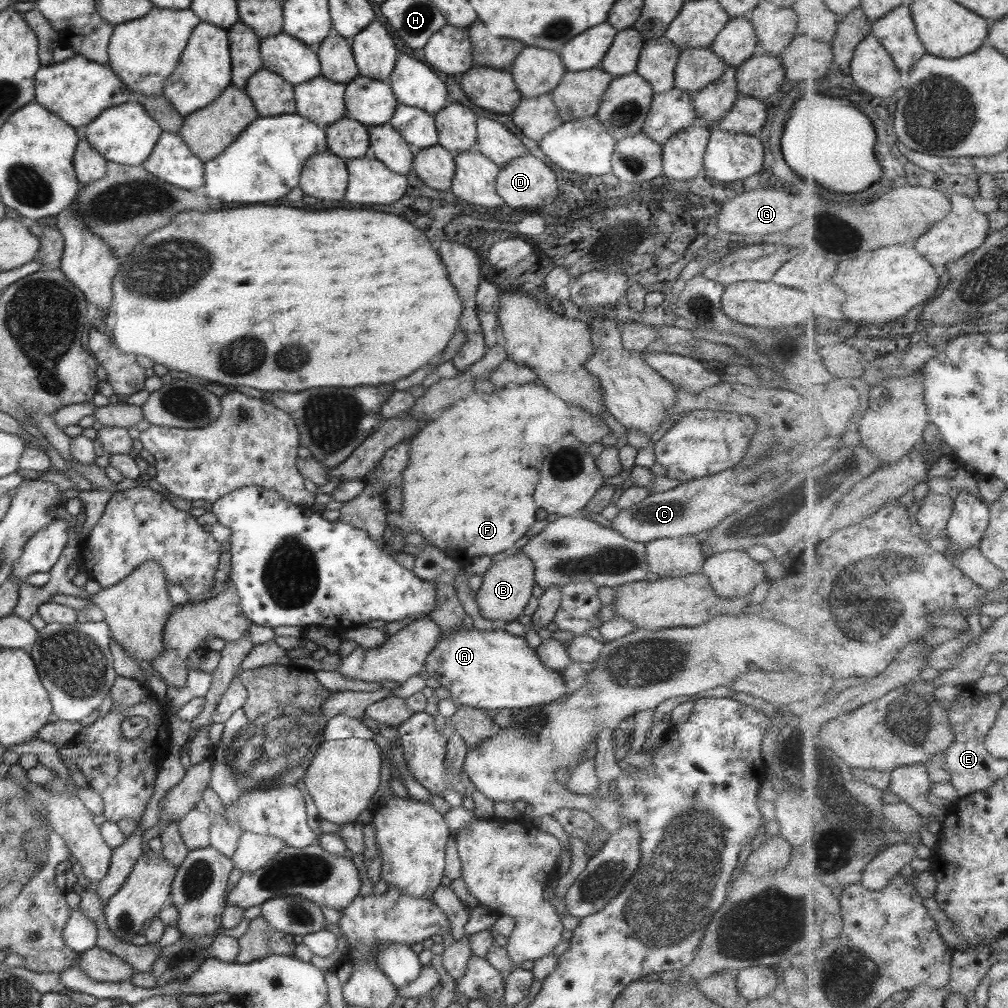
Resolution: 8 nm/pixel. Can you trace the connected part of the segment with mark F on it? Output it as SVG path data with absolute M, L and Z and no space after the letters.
M539 382L509 383L491 394L472 390L444 409L436 419L427 422L411 438L407 454L409 466L403 469L397 481L401 484L404 500L403 521L413 526L423 541L455 562L464 563L474 556L491 557L512 548L515 540L523 538L527 526L535 522L537 508L533 506L531 494L539 480L537 464L545 456L541 452L570 431L569 408Z

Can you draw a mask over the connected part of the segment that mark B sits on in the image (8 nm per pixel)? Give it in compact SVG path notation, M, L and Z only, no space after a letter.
M515 550L514 554L489 565L489 568L481 575L482 583L474 594L479 614L487 621L493 621L501 625L517 621L522 615L523 607L527 600L531 598L533 580L533 564L521 553L521 550Z

